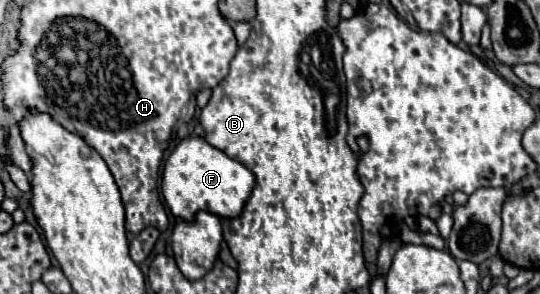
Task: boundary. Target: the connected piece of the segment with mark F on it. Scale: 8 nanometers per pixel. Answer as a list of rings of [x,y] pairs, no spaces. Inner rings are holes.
[[[186,138],[164,164],[162,196],[170,212],[186,222],[192,222],[198,210],[218,214],[220,218],[236,218],[252,194],[254,182],[254,174],[246,166],[228,158],[222,150],[212,148],[204,138]]]

